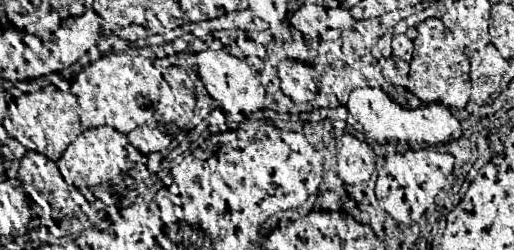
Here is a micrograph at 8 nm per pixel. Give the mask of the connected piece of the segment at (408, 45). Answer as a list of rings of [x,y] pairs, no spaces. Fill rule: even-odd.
[[[394,35],[390,47],[392,47],[394,57],[410,63],[410,59],[412,59],[412,41],[406,35]]]

